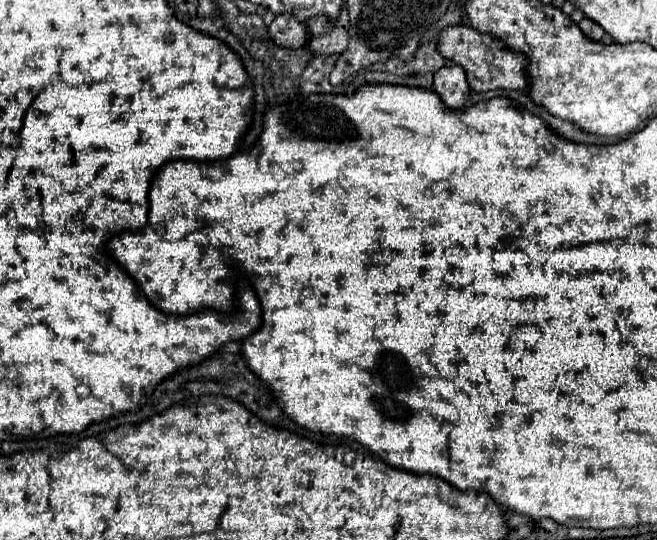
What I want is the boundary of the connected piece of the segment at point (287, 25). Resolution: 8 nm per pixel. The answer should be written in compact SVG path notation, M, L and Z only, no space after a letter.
M290 14L276 16L268 26L268 34L272 36L274 44L280 44L282 48L302 48L308 40L306 26Z

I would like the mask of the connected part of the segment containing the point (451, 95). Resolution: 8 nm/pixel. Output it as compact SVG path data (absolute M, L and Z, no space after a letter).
M446 64L434 74L434 92L440 94L448 108L462 108L470 94L464 68L458 64Z

